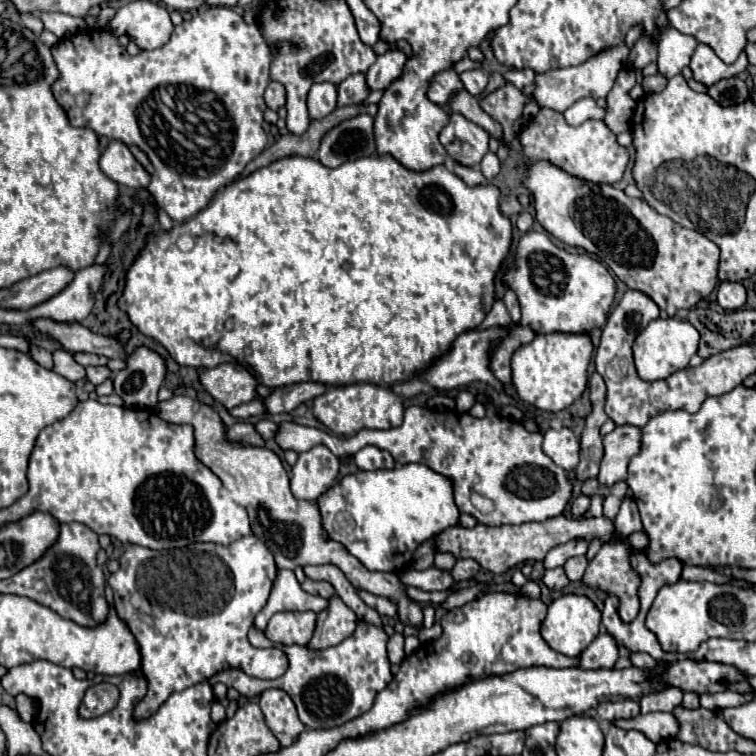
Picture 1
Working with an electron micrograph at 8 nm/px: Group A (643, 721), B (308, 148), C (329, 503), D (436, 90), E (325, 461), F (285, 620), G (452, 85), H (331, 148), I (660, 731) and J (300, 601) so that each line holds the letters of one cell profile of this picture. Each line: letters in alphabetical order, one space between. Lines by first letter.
A I
B
C
D G
E
F
H
J

